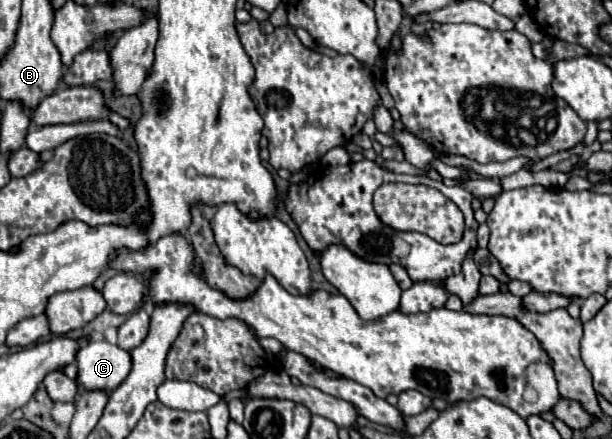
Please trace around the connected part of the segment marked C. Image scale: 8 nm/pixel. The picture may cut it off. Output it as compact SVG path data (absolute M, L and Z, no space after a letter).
M107 340L87 342L77 354L77 382L89 390L115 390L131 370L131 354Z

